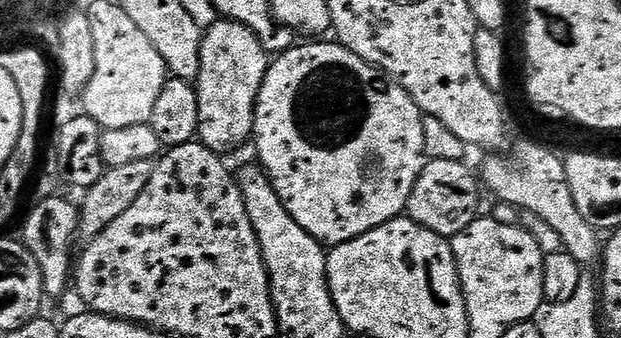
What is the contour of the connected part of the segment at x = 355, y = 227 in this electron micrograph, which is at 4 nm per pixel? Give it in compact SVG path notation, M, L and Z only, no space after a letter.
M302 43L281 53L269 65L255 106L252 145L254 144L255 150L258 151L257 163L266 171L266 176L272 182L280 202L284 202L288 214L292 214L292 218L296 218L296 222L300 222L300 226L304 226L304 230L308 230L308 234L312 234L312 238L316 238L323 246L333 246L368 234L368 230L389 220L399 219L405 213L406 203L412 194L412 186L416 186L416 178L420 178L422 167L426 165L428 159L424 150L424 122L422 121L424 113L419 110L409 94L398 85L397 80L391 80L375 64L370 64L364 58L352 54L352 50L348 50L343 44Z

